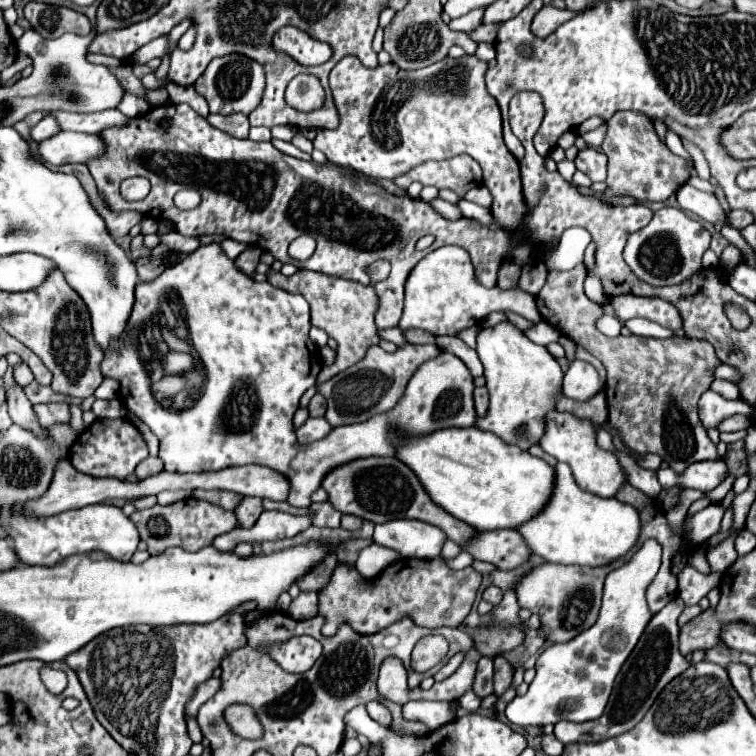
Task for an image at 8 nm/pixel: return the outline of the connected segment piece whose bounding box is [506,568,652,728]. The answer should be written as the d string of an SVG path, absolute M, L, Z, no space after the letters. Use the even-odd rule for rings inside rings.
M628 568L614 570L604 582L604 598L598 622L570 642L550 644L536 660L536 676L524 696L506 706L506 718L516 726L544 726L560 720L588 722L602 716L614 678L634 650L652 614L646 604L646 590L634 584ZM628 574L628 576L618 576Z

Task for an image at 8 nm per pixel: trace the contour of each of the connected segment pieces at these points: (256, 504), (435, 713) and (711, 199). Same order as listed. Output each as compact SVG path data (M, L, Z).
M244 496L234 512L236 512L236 518L242 524L242 528L252 528L254 522L258 520L258 516L262 514L262 498Z
M418 700L418 702L406 702L402 706L402 718L406 722L422 722L436 730L438 726L444 726L452 722L456 716L450 710L448 702L428 702L428 700Z
M684 184L678 190L676 198L678 198L678 204L682 210L690 210L690 212L698 214L700 218L708 220L710 224L714 224L718 220L724 220L724 224L728 224L724 218L724 210L714 194L708 194L708 192L702 192L690 184Z

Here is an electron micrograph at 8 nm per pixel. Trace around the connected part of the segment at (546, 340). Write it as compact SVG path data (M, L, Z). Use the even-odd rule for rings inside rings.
M540 320L536 328L526 330L524 334L526 334L532 342L542 344L542 346L546 346L546 344L550 344L550 342L556 342L556 338L560 338L560 332L558 332L552 324L548 324L548 322L544 322L544 320Z

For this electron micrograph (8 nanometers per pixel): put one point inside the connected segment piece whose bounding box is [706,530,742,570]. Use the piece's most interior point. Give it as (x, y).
(722, 556)

